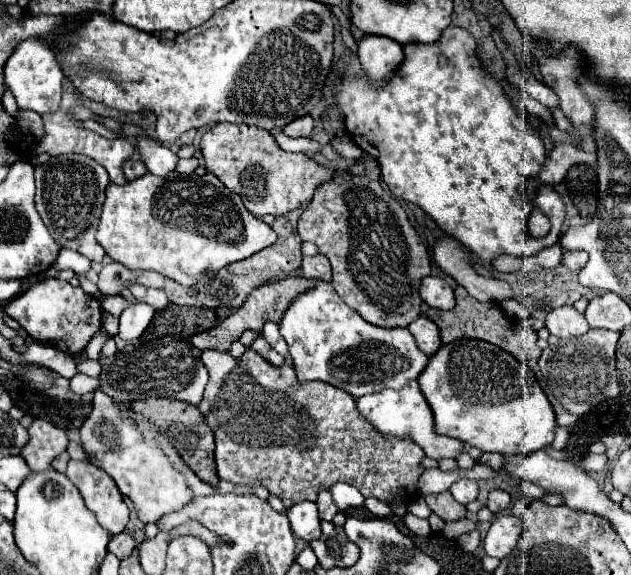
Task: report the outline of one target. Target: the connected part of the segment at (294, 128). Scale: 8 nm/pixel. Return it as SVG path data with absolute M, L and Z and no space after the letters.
M305 115L305 117L299 117L297 121L289 123L283 127L283 133L289 135L289 137L309 137L313 131L313 119L311 115Z

